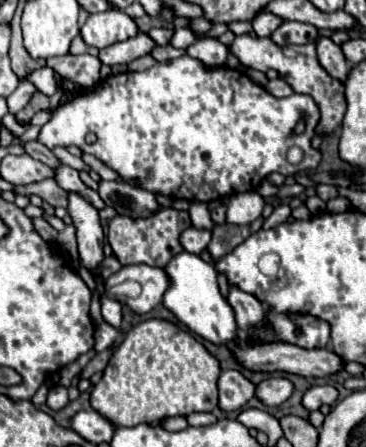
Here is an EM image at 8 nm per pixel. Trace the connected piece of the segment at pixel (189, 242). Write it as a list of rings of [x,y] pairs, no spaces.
[[[187,228],[183,232],[183,248],[191,254],[201,254],[207,250],[211,242],[211,230],[199,230],[199,228]]]

